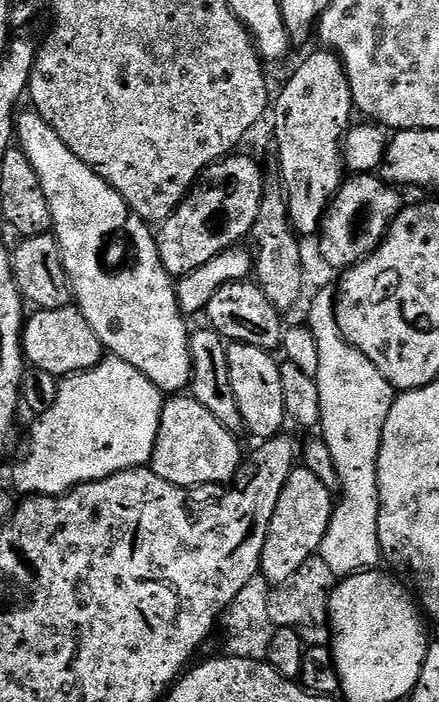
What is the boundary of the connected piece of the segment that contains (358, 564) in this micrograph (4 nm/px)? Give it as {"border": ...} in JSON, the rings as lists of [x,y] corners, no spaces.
{"border":[[[331,287],[324,288],[312,300],[308,308],[306,326],[314,334],[314,342],[318,342],[318,370],[316,385],[318,399],[322,401],[322,414],[318,432],[326,442],[326,450],[330,450],[330,458],[334,458],[334,470],[338,470],[340,487],[338,489],[338,503],[333,507],[330,526],[320,543],[319,556],[337,578],[351,576],[354,572],[372,570],[381,563],[380,543],[378,542],[378,450],[382,442],[382,430],[386,426],[386,418],[392,409],[398,392],[391,382],[382,378],[378,366],[362,354],[350,342],[344,340],[344,335],[338,330],[336,321],[336,293]]]}

